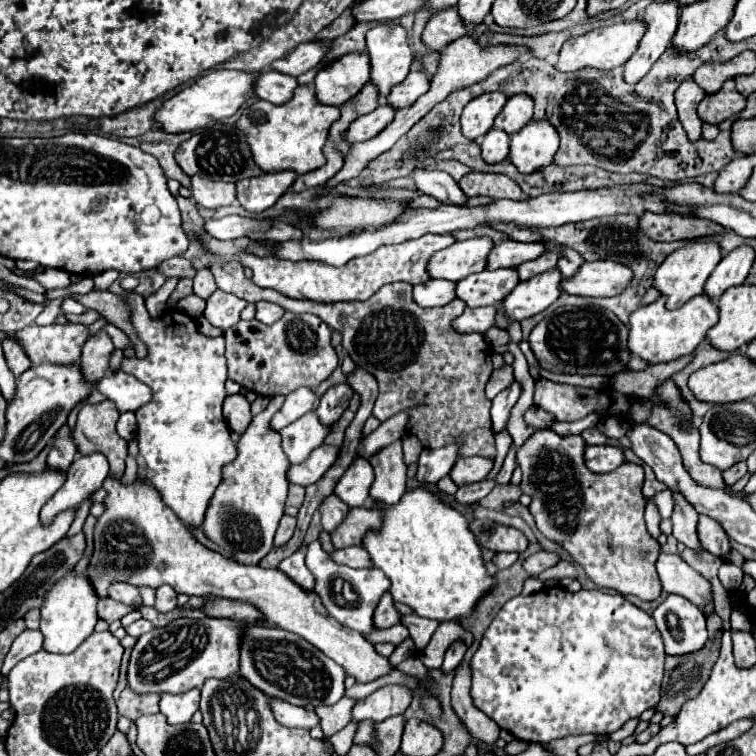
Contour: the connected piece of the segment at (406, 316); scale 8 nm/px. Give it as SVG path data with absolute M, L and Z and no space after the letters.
M203 250L203 260L207 268L213 272L217 288L231 292L247 302L275 302L283 306L289 312L311 312L317 314L329 328L343 330L345 328L345 344L343 348L349 352L353 362L357 366L363 366L365 370L373 372L373 376L379 382L379 396L375 400L373 416L381 422L397 414L399 410L411 408L411 418L407 424L407 432L415 434L425 448L441 448L451 442L461 440L459 456L487 456L495 458L495 442L493 442L493 426L489 424L489 408L491 400L485 396L485 384L493 372L491 364L491 344L485 340L483 334L457 334L453 328L453 320L461 316L465 310L463 300L451 300L445 306L437 308L421 308L413 300L413 286L405 282L387 284L385 288L377 290L369 300L351 300L351 302L337 302L337 304L313 304L313 300L289 300L289 296L281 296L281 292L273 292L269 288L257 288L251 280L247 282L243 274L243 266L237 262L225 262L215 260L215 256L209 250Z

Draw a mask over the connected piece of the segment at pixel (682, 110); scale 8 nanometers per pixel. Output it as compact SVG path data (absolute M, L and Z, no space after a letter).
M683 80L675 92L679 120L689 134L689 140L693 142L701 136L701 118L697 116L697 104L703 96L705 92L701 92L701 88L693 80Z

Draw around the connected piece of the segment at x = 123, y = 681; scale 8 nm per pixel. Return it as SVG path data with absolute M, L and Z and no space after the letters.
M125 648L125 654L123 654L123 662L121 662L121 676L119 676L119 684L115 688L115 698L123 692L123 688L127 686L127 666L129 666L129 656L131 656L131 648Z

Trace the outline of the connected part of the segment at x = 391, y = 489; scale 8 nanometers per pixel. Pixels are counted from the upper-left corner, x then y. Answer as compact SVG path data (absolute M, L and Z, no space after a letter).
M401 440L393 442L389 448L381 448L381 452L375 452L369 462L375 470L375 482L371 486L369 496L375 502L397 504L405 492L407 472L407 466L403 462Z

